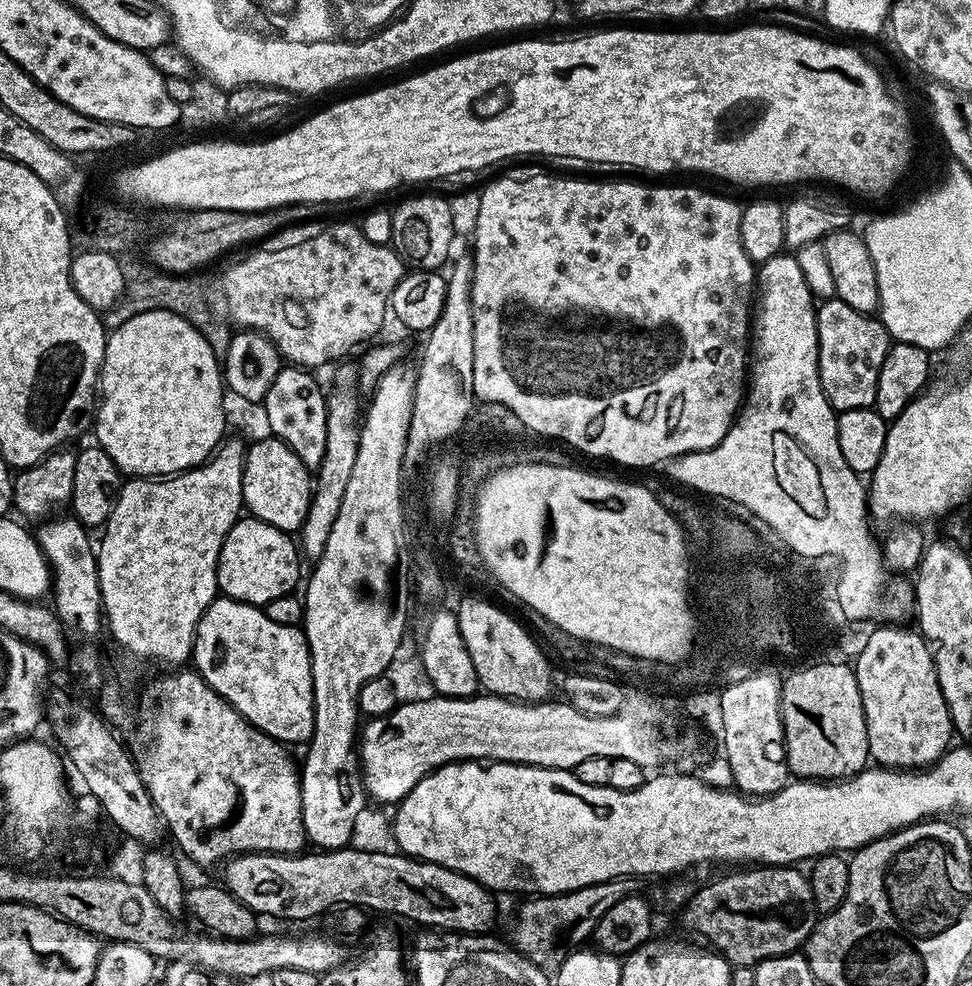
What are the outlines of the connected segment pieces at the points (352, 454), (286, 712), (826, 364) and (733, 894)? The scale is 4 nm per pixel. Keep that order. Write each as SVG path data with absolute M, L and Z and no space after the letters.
M346 389L337 392L329 391L328 417L326 418L326 454L314 474L314 487L310 510L306 514L306 522L298 533L298 548L305 557L315 558L326 550L326 538L330 538L330 526L334 526L334 518L338 518L338 506L342 506L342 494L346 494L346 482L350 482L350 473L354 471L354 458L358 458L358 404L356 396Z
M217 598L204 612L196 626L194 641L195 671L211 688L224 696L242 718L249 720L255 728L274 737L285 746L307 745L314 730L314 686L312 685L312 663L310 650L303 631L294 625L278 625L268 618L263 607L244 604L241 600Z
M835 298L825 299L817 307L816 329L820 385L832 411L839 414L873 407L878 394L878 370L882 370L882 362L886 362L890 347L888 329L879 319L854 310Z
M752 866L749 867L749 872L736 872L733 876L724 876L721 880L716 880L713 884L697 887L694 898L690 898L690 902L682 909L682 917L697 932L700 936L705 936L709 940L707 943L711 945L715 951L719 952L729 964L733 966L755 966L760 961L770 958L771 956L781 956L787 952L797 951L807 941L808 935L811 934L812 929L815 928L818 919L816 910L816 903L812 897L810 890L810 882L807 875L796 866Z

